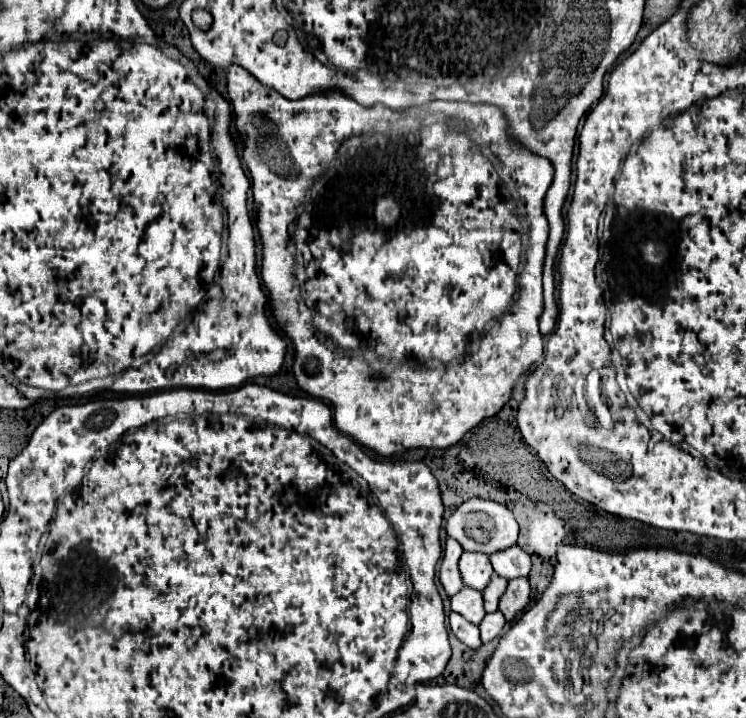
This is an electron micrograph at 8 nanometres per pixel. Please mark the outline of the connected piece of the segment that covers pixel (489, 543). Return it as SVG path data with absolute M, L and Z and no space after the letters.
M472 497L472 499L464 501L448 519L446 531L450 537L454 537L462 545L462 549L480 551L486 555L508 549L508 547L516 545L516 539L518 539L518 523L516 523L512 511L496 501L488 501L488 499L480 499L480 497Z

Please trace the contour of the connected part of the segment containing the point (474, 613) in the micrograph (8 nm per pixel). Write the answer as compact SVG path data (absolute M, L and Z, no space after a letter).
M462 587L462 591L458 591L456 595L450 597L450 609L460 613L474 625L480 623L482 617L486 615L486 611L482 607L482 593L476 589L470 589L470 587Z

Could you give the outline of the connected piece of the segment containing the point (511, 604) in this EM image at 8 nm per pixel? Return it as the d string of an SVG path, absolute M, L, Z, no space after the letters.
M512 579L512 581L508 581L508 587L500 599L498 611L508 621L512 621L516 617L516 613L520 613L528 603L530 603L528 579Z

